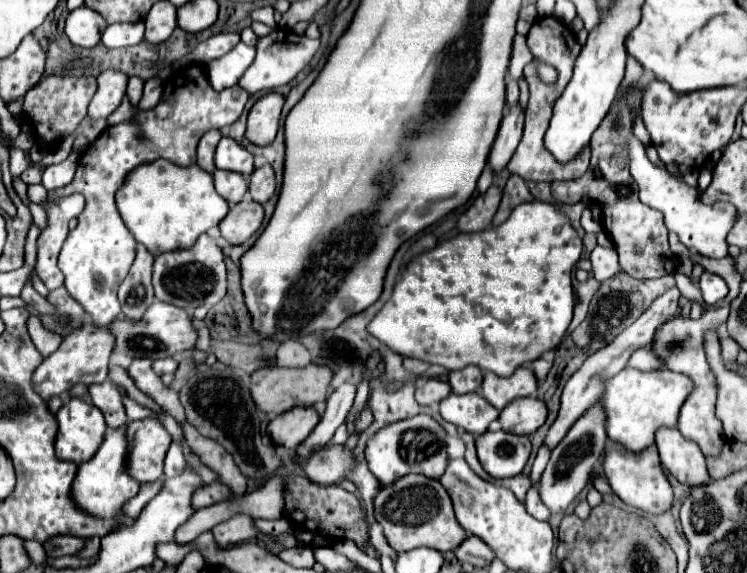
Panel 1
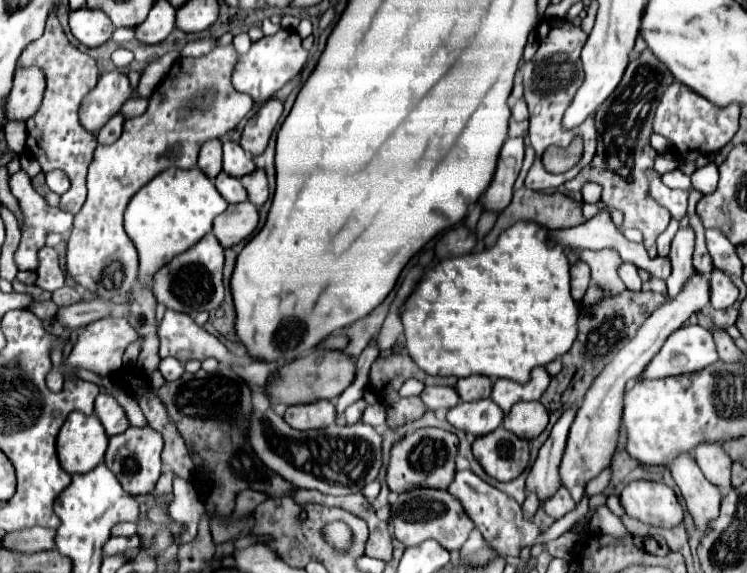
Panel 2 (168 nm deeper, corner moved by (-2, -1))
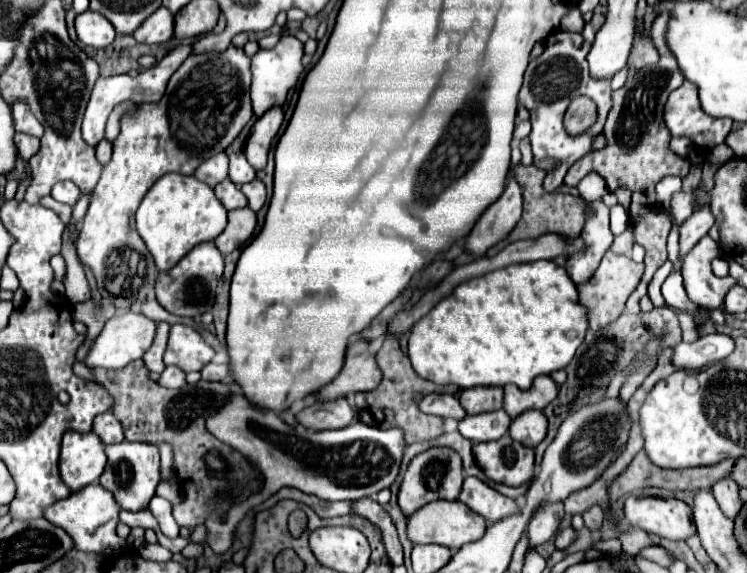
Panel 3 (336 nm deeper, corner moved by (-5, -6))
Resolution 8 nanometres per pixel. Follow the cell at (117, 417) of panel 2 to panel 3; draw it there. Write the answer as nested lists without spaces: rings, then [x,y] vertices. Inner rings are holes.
[[[108,410],[106,414],[98,414],[94,418],[94,428],[92,428],[100,440],[104,444],[116,444],[124,440],[124,432],[122,432],[122,424],[116,420],[116,416]]]

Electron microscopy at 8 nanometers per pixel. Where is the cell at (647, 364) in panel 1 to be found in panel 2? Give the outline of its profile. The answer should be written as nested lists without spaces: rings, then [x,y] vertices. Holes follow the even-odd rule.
[[[685,325],[669,335],[663,349],[647,365],[643,379],[663,379],[671,375],[693,373],[717,361],[717,349],[711,331],[701,325]]]

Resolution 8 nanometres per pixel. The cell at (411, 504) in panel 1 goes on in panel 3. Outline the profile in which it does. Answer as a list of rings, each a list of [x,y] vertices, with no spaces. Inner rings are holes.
[[[434,500],[424,504],[420,510],[416,510],[410,518],[408,518],[408,540],[412,544],[440,544],[450,548],[452,552],[458,552],[464,544],[480,540],[480,536],[486,530],[486,520],[480,518],[480,514],[468,510],[468,506],[464,506],[458,500]]]

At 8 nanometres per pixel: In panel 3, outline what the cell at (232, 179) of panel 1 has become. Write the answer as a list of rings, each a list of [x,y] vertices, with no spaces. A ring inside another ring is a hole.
[[[228,178],[224,182],[220,182],[216,188],[214,188],[218,200],[224,204],[224,208],[228,210],[236,210],[236,208],[244,208],[246,206],[246,198],[242,194],[242,190],[230,182]]]

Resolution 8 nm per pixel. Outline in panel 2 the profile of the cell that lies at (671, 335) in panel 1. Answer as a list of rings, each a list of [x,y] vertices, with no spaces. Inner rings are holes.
[[[713,443],[713,445],[699,445],[693,451],[693,457],[699,465],[699,469],[703,471],[703,475],[717,485],[719,489],[731,489],[731,463],[729,455],[725,455],[725,451],[721,449],[721,443]]]

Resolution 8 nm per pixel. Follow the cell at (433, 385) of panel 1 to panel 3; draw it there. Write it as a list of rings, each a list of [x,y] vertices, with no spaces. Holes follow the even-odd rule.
[[[428,394],[420,402],[420,410],[424,414],[434,414],[434,416],[440,416],[440,418],[450,416],[450,418],[462,420],[466,416],[466,410],[458,402],[458,398],[452,396],[452,394]]]

